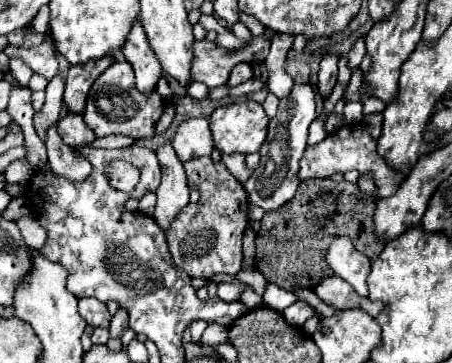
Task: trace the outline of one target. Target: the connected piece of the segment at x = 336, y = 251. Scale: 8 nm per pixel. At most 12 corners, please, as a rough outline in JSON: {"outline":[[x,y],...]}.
{"outline":[[335,239],[327,263],[337,277],[367,297],[371,259],[349,239]]}

